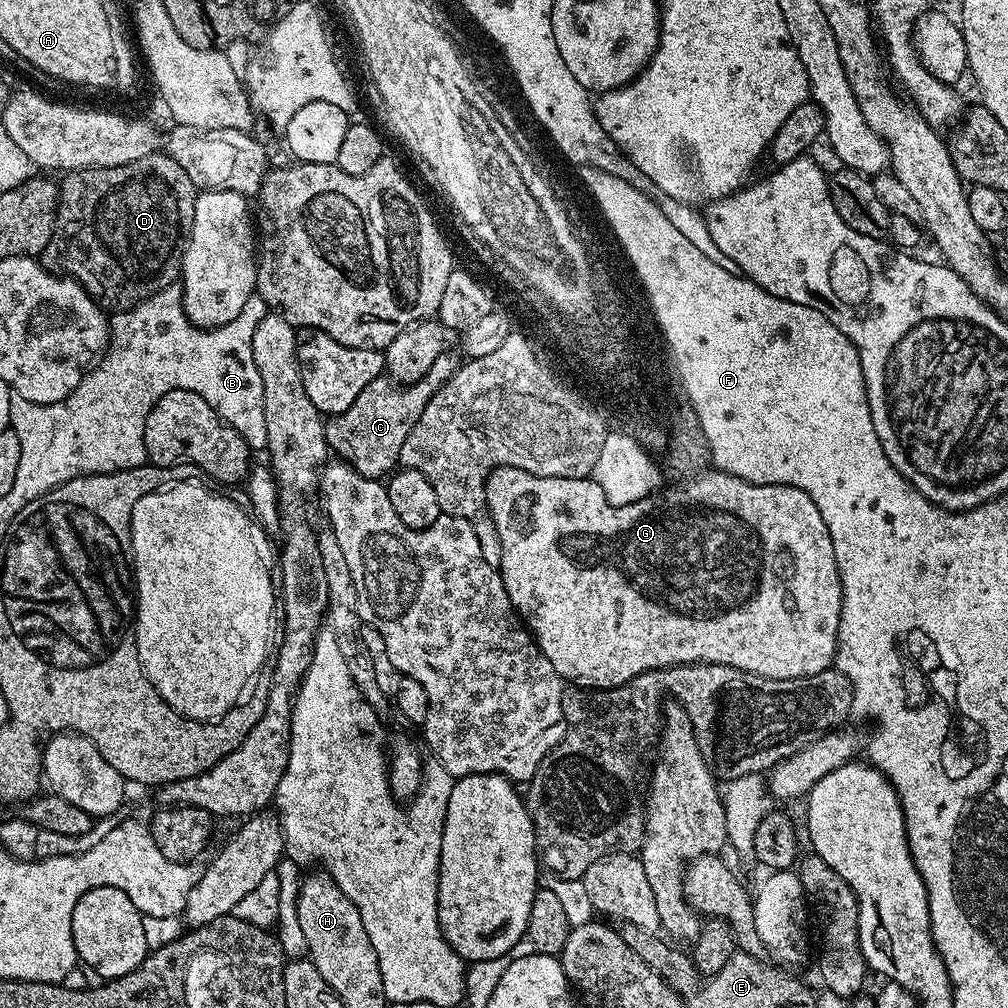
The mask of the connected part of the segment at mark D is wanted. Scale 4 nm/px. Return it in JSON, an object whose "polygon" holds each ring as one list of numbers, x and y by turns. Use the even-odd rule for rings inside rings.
{"polygon":[[153,154,146,158,138,158,134,162,126,162,122,166,109,168,77,168,69,171,68,176,58,184,58,199,56,202,56,225,52,231,50,242,44,247,42,263,50,272,63,274,87,290,88,295,105,310,113,313,126,312,138,306,146,298,158,294,158,290,166,290,166,286,177,283,182,276,182,238,187,238,192,233,192,219,194,206,198,195,197,185,190,182,190,174,178,166,172,158,165,154]]}

